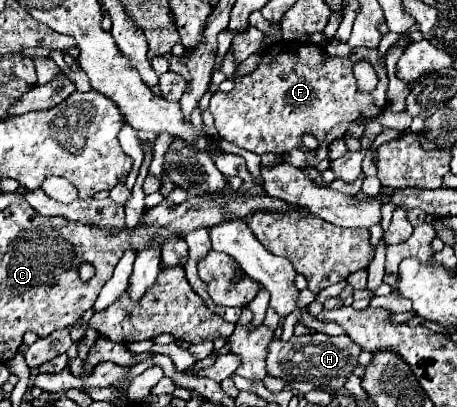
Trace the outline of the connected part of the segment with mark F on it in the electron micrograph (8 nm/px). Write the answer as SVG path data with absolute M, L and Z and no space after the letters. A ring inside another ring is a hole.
M280 42L280 44L272 46L270 50L262 52L262 62L252 74L248 74L244 78L234 78L236 86L232 92L226 92L226 94L216 92L210 100L210 112L214 116L214 126L220 134L220 138L236 144L240 148L246 148L258 156L266 154L266 152L286 154L292 148L298 148L302 144L302 134L306 130L310 130L322 144L328 130L336 122L354 122L354 120L378 116L386 106L388 76L386 76L384 62L380 62L378 50L356 48L354 52L356 54L352 58L336 58L336 56L326 58L324 52L320 50L320 46L306 46L306 44L298 44L298 42ZM360 60L368 60L378 74L378 86L370 94L358 94L358 84L352 74L354 64Z

